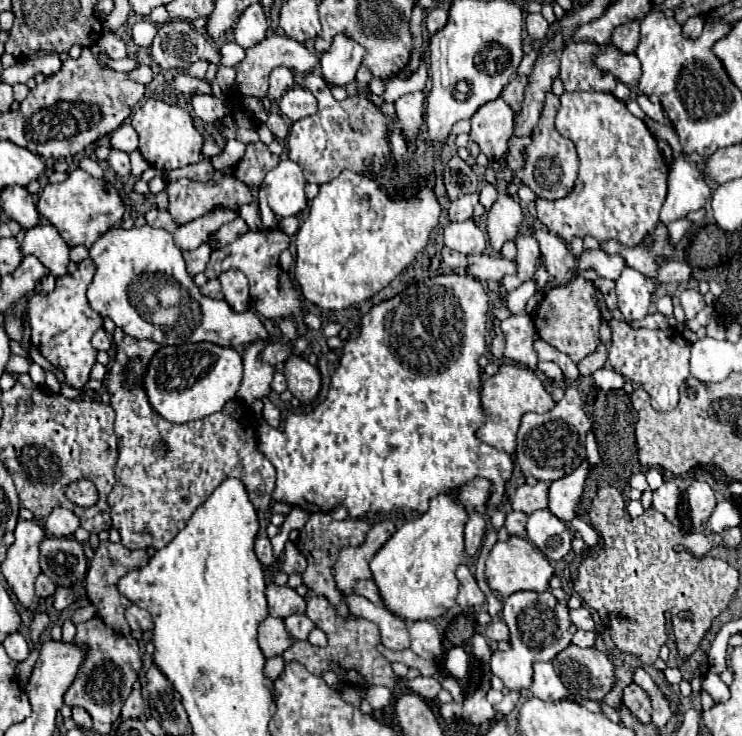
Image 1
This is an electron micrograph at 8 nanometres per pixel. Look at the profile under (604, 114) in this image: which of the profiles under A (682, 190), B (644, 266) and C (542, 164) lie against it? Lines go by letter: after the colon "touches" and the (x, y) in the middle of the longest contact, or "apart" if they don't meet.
A: touches (666, 193)
B: touches (620, 243)
C: touches (576, 152)

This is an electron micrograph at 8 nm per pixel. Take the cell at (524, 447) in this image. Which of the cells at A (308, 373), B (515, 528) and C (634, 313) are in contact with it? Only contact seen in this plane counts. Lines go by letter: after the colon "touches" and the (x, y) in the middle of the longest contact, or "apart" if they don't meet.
A: apart
B: apart
C: apart

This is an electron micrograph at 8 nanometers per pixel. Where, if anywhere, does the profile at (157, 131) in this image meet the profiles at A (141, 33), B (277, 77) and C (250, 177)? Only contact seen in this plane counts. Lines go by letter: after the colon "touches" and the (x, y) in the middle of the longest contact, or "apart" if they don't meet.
A: apart
B: apart
C: apart

